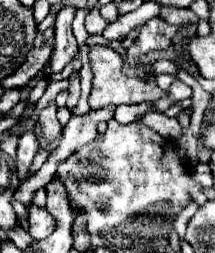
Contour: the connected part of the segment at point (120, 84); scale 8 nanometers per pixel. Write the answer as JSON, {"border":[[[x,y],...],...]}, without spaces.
{"border":[[[92,46],[90,48],[90,62],[92,62],[92,92],[90,92],[90,108],[102,108],[106,104],[134,104],[136,98],[140,100],[158,100],[166,96],[156,82],[140,82],[138,78],[124,78],[120,66],[122,58],[112,48]]]}

